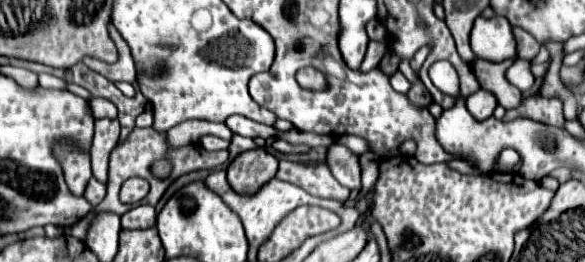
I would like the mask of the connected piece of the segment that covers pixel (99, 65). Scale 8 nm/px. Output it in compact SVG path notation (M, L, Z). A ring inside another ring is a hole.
M122 40L122 48L124 48L124 52L120 54L120 60L114 62L114 64L108 64L108 62L102 62L102 60L96 60L96 58L84 58L82 62L88 68L92 68L94 72L106 76L112 82L130 82L130 84L134 84L136 82L136 68L134 68L130 48L124 40Z

